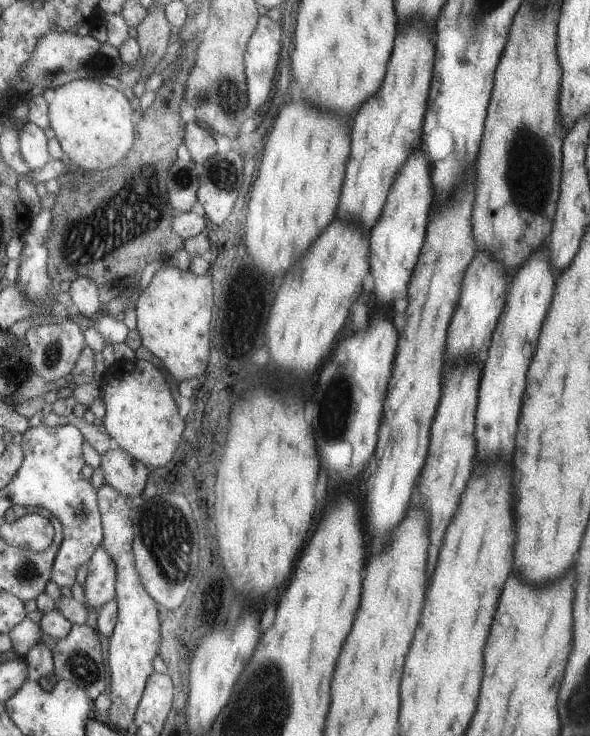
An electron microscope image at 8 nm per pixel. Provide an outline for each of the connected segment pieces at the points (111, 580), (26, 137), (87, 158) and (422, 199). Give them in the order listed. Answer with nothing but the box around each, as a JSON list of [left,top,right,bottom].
[[83,545,118,608],[19,122,52,169],[49,79,135,171],[370,150,435,309]]

